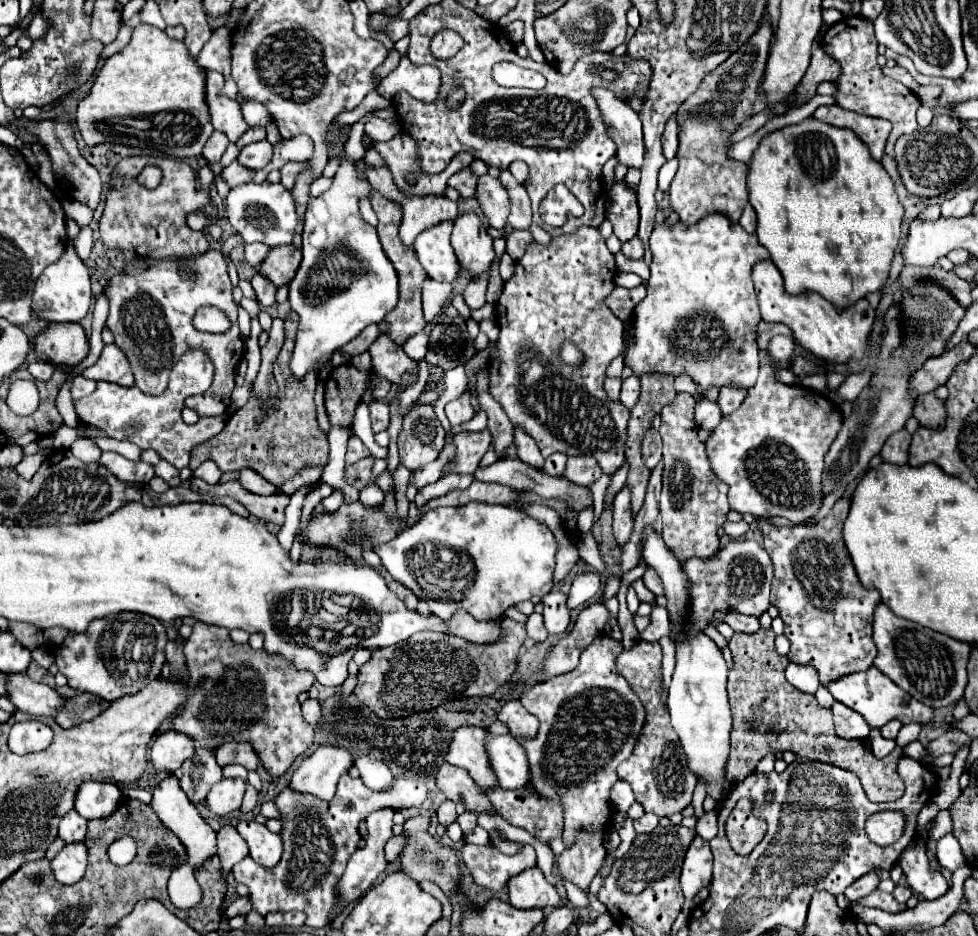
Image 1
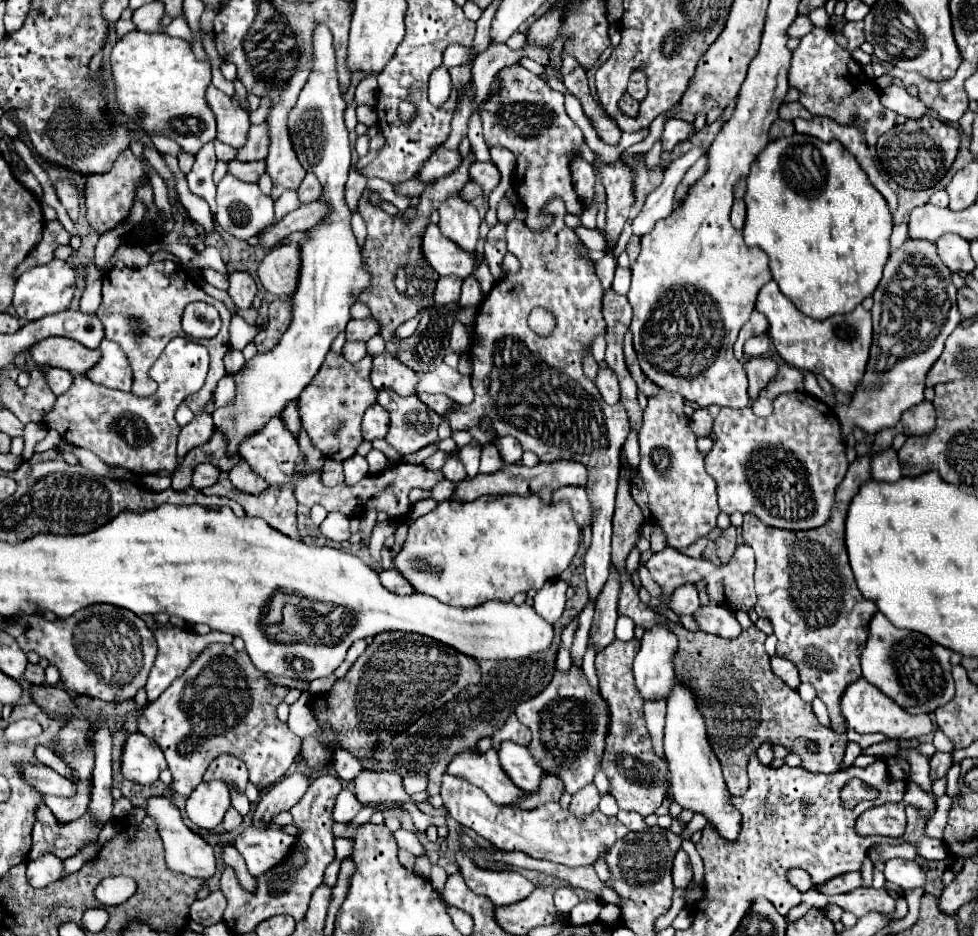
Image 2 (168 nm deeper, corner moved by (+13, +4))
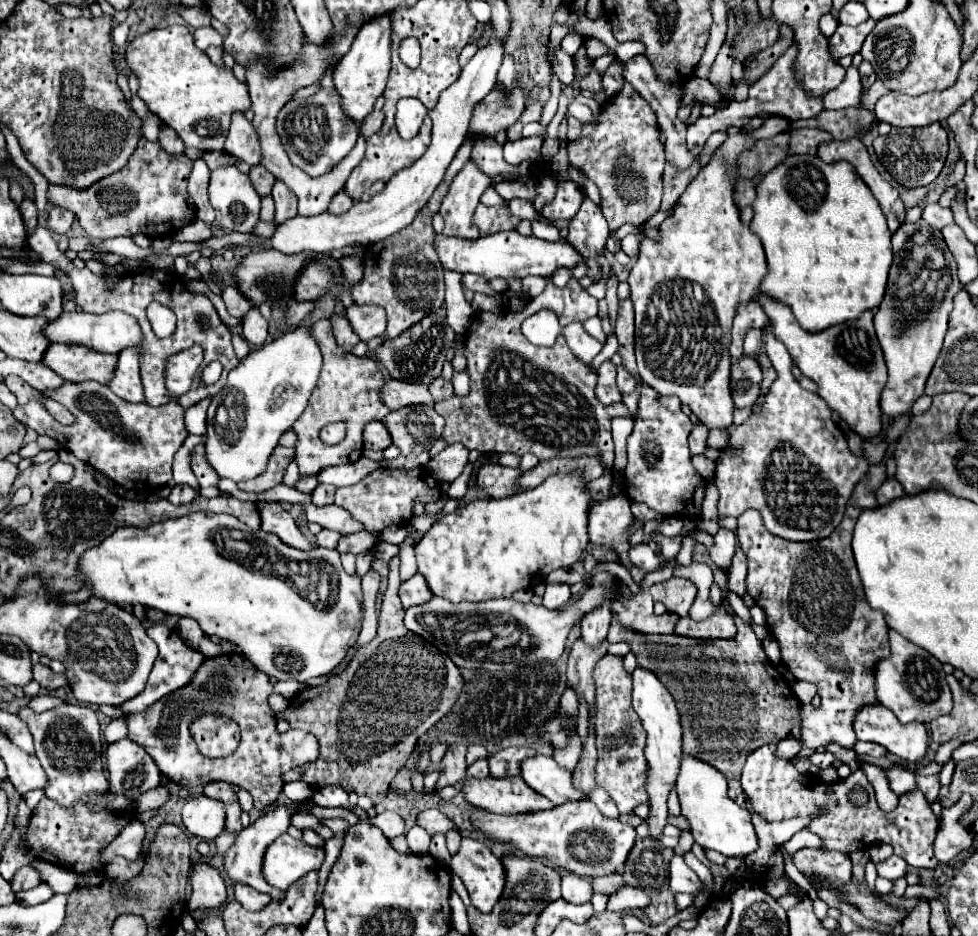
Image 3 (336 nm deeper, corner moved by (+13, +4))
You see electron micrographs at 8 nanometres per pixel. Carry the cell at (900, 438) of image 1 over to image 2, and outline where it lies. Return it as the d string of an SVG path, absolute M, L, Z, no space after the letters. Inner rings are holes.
M891 448L873 456L873 480L877 482L897 482L901 478L901 466L897 460L897 452Z

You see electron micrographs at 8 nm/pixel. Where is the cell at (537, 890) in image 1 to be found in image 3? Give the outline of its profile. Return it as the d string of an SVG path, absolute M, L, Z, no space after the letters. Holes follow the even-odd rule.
M471 838L461 840L461 848L451 858L451 870L461 876L471 904L481 912L491 912L505 888L505 866L491 850Z

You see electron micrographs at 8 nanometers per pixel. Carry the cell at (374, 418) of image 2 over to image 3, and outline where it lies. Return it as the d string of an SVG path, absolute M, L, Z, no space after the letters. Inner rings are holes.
M371 420L363 428L363 446L371 450L385 450L391 446L391 436L381 420Z

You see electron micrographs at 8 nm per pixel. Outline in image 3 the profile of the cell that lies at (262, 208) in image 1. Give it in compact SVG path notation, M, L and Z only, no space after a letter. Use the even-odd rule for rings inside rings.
M225 166L211 172L209 198L217 212L217 224L225 228L227 232L251 232L257 226L259 210L261 210L261 196L255 192L253 184L249 182L249 176L239 172L235 166Z

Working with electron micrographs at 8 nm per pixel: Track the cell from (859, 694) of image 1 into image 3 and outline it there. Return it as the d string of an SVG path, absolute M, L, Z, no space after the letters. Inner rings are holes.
M867 704L867 706L859 708L855 714L855 720L853 720L853 728L855 728L855 734L859 740L883 744L891 754L903 758L905 762L921 760L927 752L927 746L929 746L929 732L923 722L901 724L897 720L897 716L893 716L893 712L889 708L885 708L883 704Z

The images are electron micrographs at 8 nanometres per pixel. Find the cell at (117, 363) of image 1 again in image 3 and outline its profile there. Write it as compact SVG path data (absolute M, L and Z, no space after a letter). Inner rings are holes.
M125 348L117 354L117 368L115 376L107 384L111 392L121 396L123 400L129 402L145 402L143 398L143 386L139 378L139 360L137 360L137 350Z

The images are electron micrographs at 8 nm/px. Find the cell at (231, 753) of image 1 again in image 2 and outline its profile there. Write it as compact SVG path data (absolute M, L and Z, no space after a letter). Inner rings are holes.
M219 756L211 762L211 766L207 768L205 776L203 776L205 782L211 782L211 780L221 780L225 782L227 786L233 786L237 788L239 792L245 790L247 786L247 768L245 764L235 758L235 756Z

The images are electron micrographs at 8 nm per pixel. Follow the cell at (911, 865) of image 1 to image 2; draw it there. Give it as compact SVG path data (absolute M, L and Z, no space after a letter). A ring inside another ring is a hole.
M903 858L887 860L883 874L889 882L897 884L903 890L925 886L925 870L917 866L913 860L903 860Z

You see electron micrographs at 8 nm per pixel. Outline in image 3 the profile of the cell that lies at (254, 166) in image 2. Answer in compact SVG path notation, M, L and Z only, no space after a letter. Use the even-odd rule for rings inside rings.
M251 166L251 170L249 170L249 180L251 180L251 184L255 186L255 190L257 190L261 196L267 196L267 194L271 194L275 176L273 176L267 168L263 168L263 166Z

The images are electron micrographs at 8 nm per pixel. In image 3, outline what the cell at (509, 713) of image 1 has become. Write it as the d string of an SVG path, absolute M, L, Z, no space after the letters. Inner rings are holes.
M525 746L503 748L487 758L489 772L491 776L519 776L519 762L529 756L535 756L533 748L525 748Z

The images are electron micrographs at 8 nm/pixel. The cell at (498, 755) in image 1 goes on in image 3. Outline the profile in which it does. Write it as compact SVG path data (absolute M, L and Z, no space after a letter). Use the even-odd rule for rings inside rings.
M533 756L521 762L521 778L553 804L565 804L567 800L585 798L573 786L571 774L563 772L559 764L549 756Z

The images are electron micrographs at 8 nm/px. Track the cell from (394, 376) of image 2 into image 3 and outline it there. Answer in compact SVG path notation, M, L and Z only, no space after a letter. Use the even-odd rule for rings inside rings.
M389 378L381 386L381 400L387 404L391 410L399 410L409 404L429 404L433 402L429 390L425 384L409 384L403 380Z

